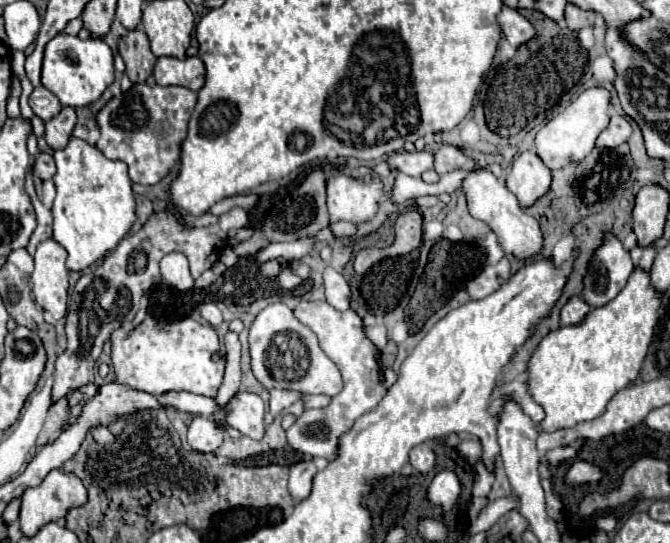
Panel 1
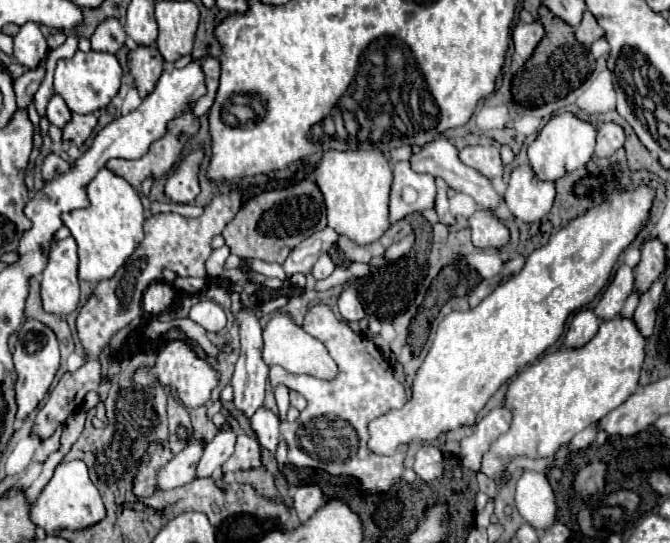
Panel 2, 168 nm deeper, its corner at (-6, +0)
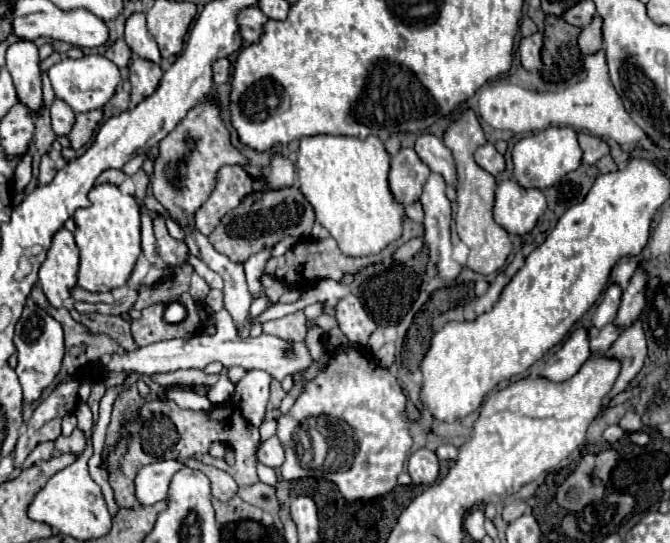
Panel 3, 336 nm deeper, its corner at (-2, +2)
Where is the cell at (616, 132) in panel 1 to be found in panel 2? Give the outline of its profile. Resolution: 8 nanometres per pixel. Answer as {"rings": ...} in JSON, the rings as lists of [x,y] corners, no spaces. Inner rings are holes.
{"rings":[[[600,123],[596,129],[596,157],[610,157],[624,145],[624,131],[616,123]]]}

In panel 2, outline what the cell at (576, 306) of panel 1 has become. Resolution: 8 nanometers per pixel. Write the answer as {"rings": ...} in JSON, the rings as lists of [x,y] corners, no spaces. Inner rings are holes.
{"rings":[[[588,309],[578,311],[572,317],[572,323],[570,323],[568,333],[564,337],[564,347],[578,349],[578,347],[586,345],[596,335],[598,327],[600,327],[600,321],[598,321],[598,317],[592,311],[588,311]]]}

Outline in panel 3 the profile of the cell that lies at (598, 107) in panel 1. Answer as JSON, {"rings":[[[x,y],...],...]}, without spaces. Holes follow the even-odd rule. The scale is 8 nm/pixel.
{"rings":[[[548,127],[540,133],[520,139],[514,145],[512,159],[514,159],[514,179],[520,181],[520,185],[524,185],[526,189],[552,187],[566,173],[578,169],[578,165],[582,163],[582,149],[578,143],[578,133],[572,127]]]}

